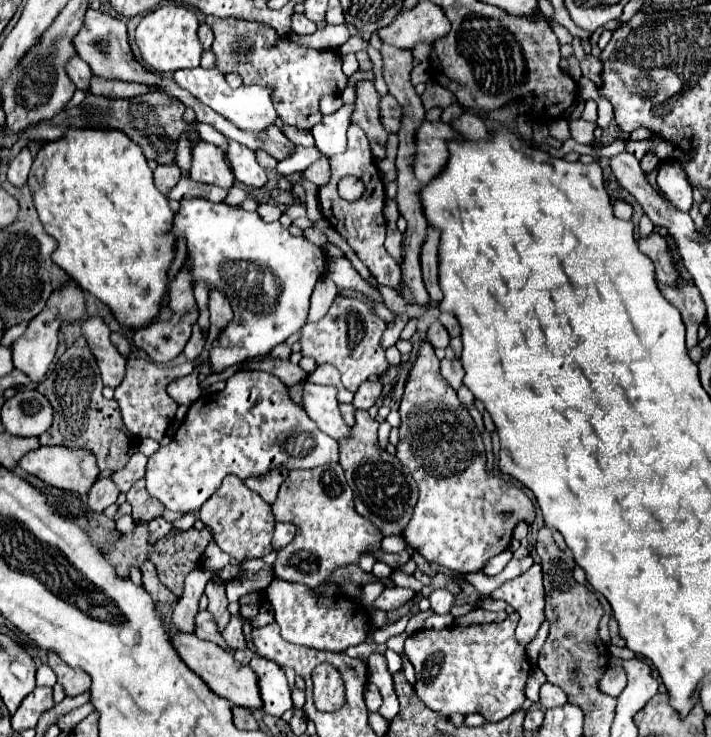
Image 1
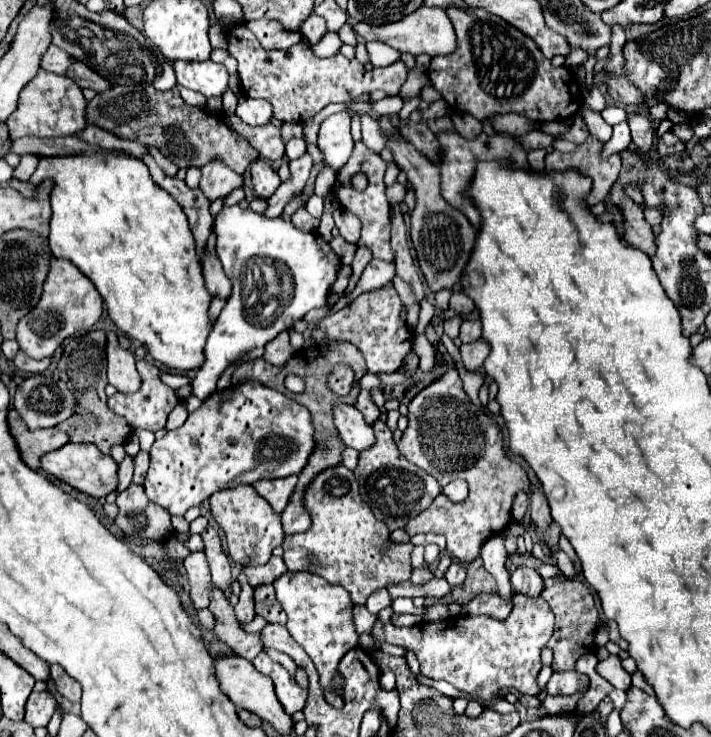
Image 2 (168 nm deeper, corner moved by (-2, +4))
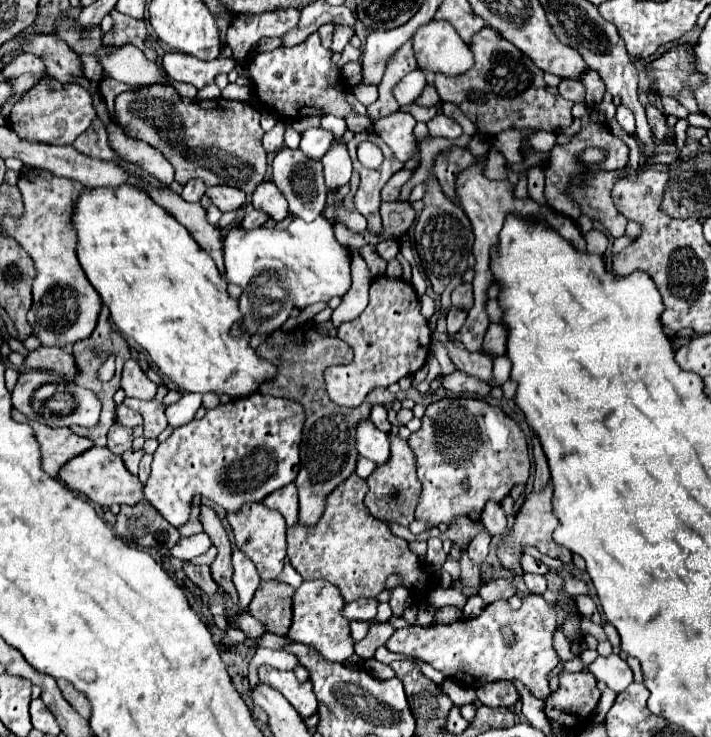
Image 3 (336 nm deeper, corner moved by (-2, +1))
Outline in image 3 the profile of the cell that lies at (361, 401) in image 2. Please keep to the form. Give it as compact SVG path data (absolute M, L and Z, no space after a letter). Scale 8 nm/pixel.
M375 404L375 406L371 408L369 420L371 420L381 432L389 432L389 428L391 428L391 424L389 424L389 420L387 420L387 410L385 410L385 406L381 406L381 404Z

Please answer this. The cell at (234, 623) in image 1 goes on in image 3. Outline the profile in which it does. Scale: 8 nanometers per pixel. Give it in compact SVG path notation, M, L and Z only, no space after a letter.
M239 550L233 552L233 584L237 588L237 596L239 596L239 606L247 612L247 604L253 598L253 592L259 588L259 574L253 566L253 562Z

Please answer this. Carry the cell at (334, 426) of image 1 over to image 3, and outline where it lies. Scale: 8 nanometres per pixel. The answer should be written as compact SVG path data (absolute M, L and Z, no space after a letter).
M361 420L361 424L357 424L355 444L357 452L375 464L383 464L389 458L389 434L377 430L369 420Z

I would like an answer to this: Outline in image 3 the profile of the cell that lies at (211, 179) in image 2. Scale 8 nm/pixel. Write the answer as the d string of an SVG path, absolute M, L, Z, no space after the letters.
M213 186L213 188L207 188L205 194L211 198L211 202L221 212L237 210L245 204L245 192L241 192L239 188L233 188L233 186Z

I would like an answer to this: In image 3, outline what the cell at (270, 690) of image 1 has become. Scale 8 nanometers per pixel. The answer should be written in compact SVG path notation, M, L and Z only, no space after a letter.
M259 666L259 680L279 690L289 700L289 704L299 712L301 718L307 718L317 712L317 698L313 694L309 680L299 682L293 672L281 672L271 666Z

